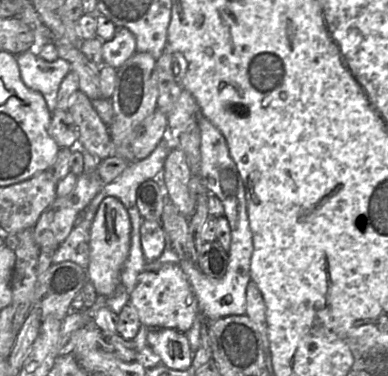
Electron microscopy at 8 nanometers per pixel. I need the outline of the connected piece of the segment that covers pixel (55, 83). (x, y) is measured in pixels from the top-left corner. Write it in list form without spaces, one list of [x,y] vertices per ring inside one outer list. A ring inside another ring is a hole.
[[[27,50],[16,56],[20,76],[24,84],[41,93],[51,113],[56,111],[60,85],[71,71],[70,63],[62,58],[47,62],[37,55],[36,50]]]

